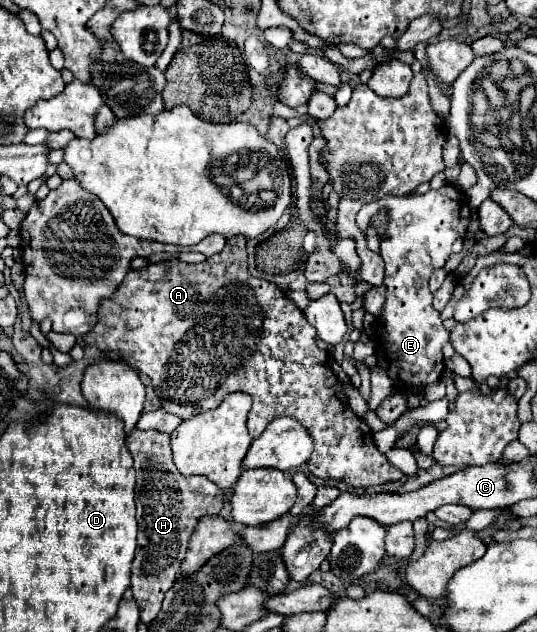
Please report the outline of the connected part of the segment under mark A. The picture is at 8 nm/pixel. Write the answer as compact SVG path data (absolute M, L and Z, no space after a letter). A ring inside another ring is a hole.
M242 235L228 239L222 253L198 265L170 259L132 269L114 295L100 303L98 323L86 339L88 343L94 341L104 353L112 351L136 371L146 373L152 387L158 391L162 409L180 419L190 419L206 409L218 407L220 399L230 391L244 391L254 399L254 407L247 419L249 434L254 439L272 419L284 415L294 417L308 429L316 443L306 465L318 479L346 479L350 487L366 489L388 481L400 481L404 475L376 449L370 427L366 427L366 423L362 423L362 419L348 407L340 387L336 389L336 375L328 365L328 353L318 349L316 331L306 321L304 313L276 283L256 279L248 273L246 239Z

